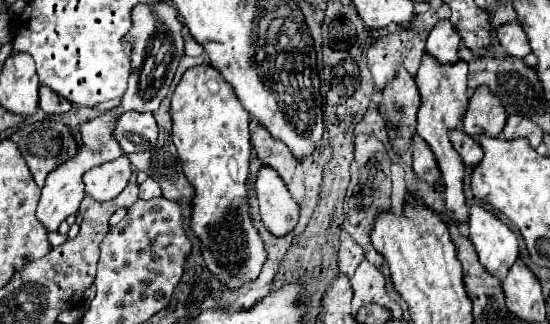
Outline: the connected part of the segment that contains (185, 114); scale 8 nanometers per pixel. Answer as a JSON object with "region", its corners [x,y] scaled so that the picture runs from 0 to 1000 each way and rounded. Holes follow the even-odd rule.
{"region":[[[358,201],[333,225],[315,281],[311,361],[315,441],[333,497],[333,528],[355,577],[347,707],[369,750],[373,812],[416,886],[460,867],[485,787],[471,719],[456,694],[445,620],[456,478],[453,349],[387,201]],[[420,608],[431,620],[420,620]]]}

